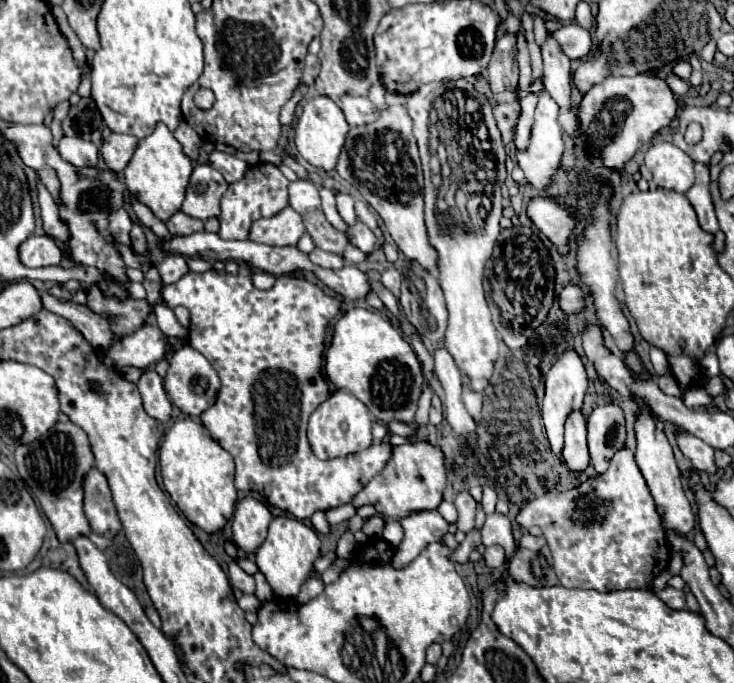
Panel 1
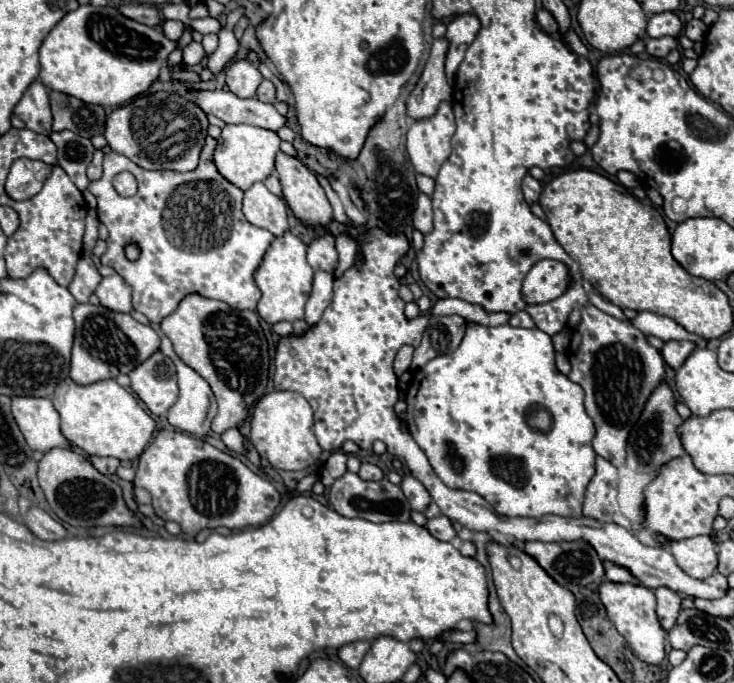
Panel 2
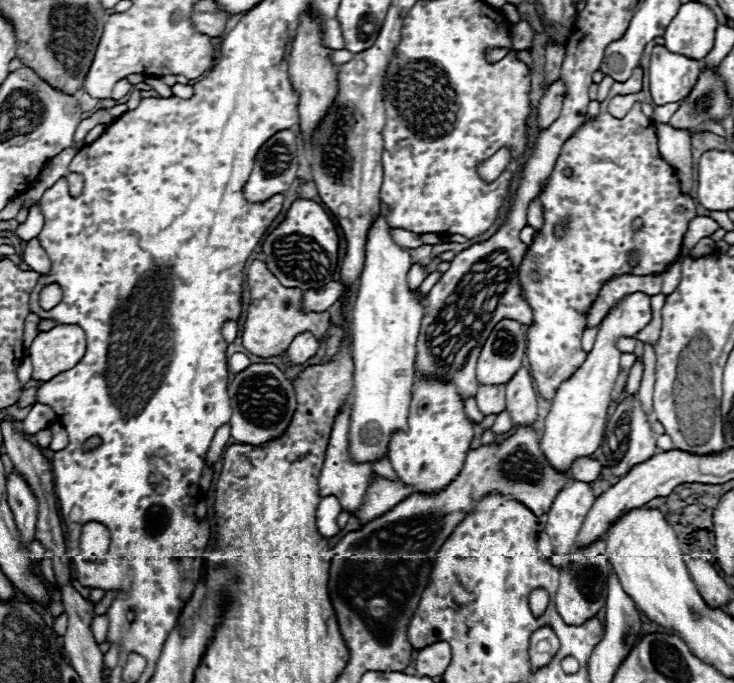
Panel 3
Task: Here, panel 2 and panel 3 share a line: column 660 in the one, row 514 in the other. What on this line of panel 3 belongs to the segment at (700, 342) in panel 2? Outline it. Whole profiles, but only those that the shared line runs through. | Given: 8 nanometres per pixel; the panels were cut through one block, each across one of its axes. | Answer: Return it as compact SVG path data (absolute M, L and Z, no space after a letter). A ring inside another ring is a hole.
M326 496L320 500L318 510L316 510L316 524L318 524L318 532L322 532L322 536L330 538L338 534L338 524L336 518L340 514L340 502L336 496Z

